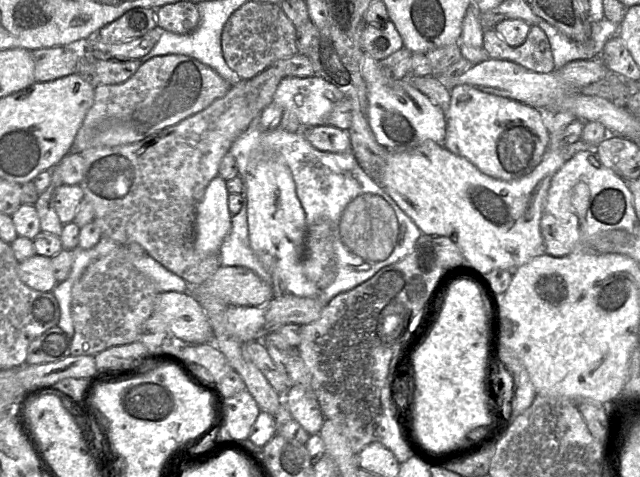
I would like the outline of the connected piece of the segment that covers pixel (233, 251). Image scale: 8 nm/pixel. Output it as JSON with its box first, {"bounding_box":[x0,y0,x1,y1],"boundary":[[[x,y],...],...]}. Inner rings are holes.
{"bounding_box":[219,195,272,285],"boundary":[[[243,195],[243,206],[240,212],[232,216],[231,231],[224,239],[219,257],[222,266],[245,267],[254,271],[261,279],[272,285],[271,275],[264,269],[249,241],[247,201]]]}

